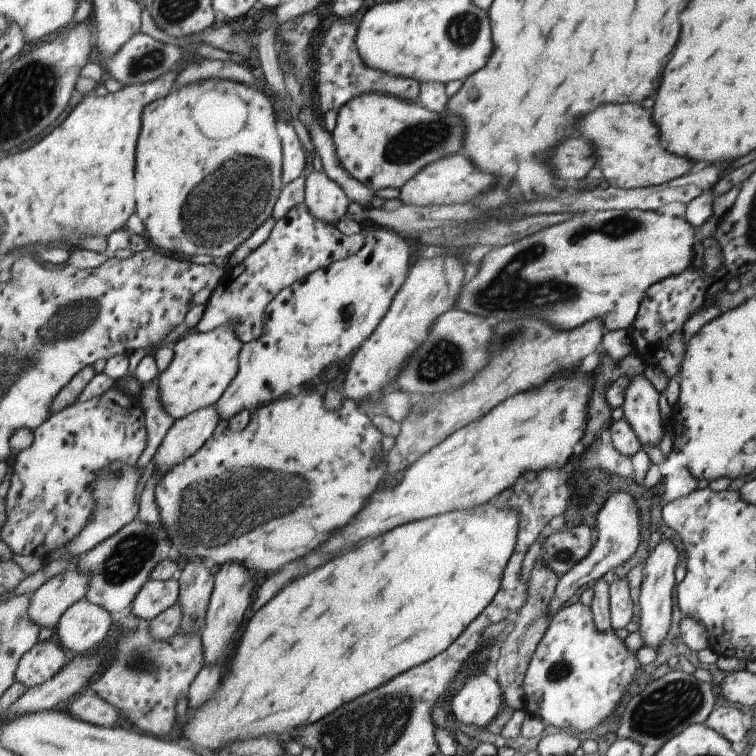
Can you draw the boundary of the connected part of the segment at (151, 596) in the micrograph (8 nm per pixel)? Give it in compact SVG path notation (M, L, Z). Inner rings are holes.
M150 579L135 598L130 612L137 619L151 622L178 604L180 598L179 581Z

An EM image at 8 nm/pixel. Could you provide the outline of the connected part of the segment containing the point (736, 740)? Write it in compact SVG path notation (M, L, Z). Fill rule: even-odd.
M717 705L709 715L706 725L723 735L732 745L739 747L745 741L748 731L743 728L741 711L730 706Z

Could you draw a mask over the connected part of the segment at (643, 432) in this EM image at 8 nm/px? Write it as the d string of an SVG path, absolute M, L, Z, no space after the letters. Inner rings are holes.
M644 375L631 377L631 386L627 389L624 402L623 416L633 427L642 444L661 444L661 438L668 433L664 426L659 410L660 392Z

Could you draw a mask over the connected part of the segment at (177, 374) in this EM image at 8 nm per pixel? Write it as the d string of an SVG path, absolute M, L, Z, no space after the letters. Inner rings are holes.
M231 321L211 332L196 331L179 339L172 345L173 362L165 372L160 373L157 382L157 396L163 410L177 421L203 408L213 407L238 375L243 345L236 333L236 324Z

